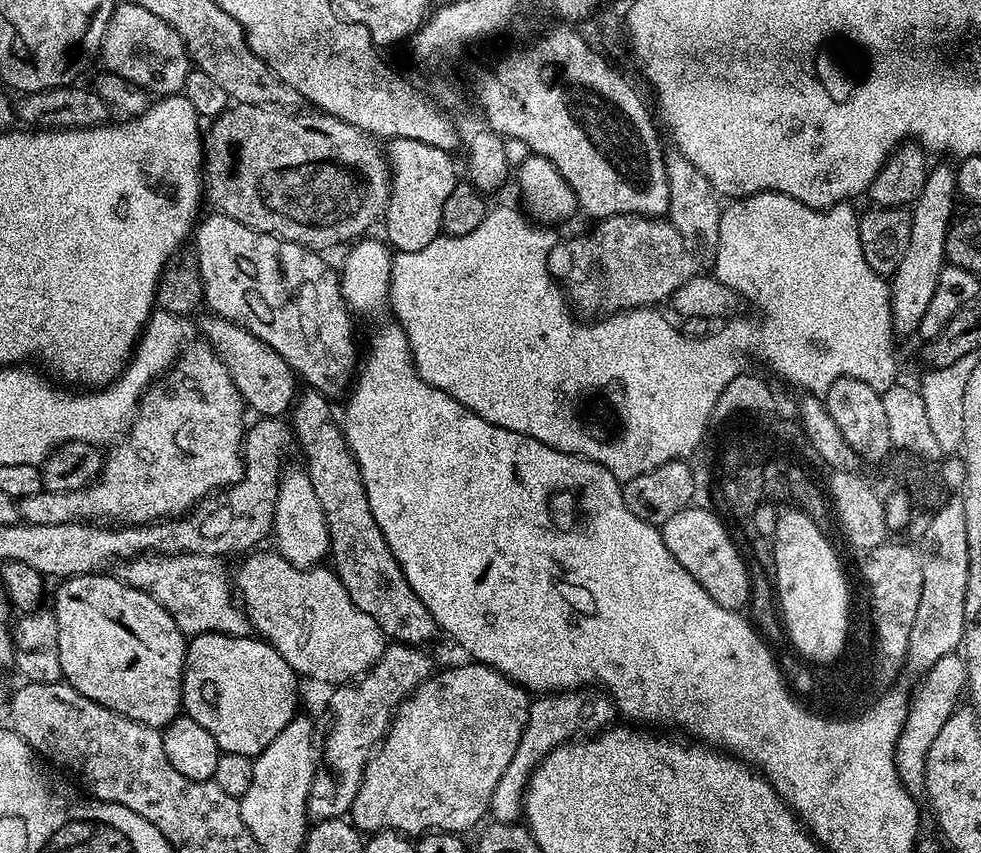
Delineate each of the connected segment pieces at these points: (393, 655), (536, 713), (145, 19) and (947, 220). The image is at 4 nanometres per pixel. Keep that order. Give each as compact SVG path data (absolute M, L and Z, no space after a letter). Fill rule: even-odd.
M399 642L389 643L384 653L380 655L380 661L359 683L352 682L347 686L340 686L340 696L336 696L336 708L340 708L340 720L330 720L328 732L328 746L334 754L333 766L330 767L331 775L334 777L334 787L330 796L334 801L335 811L336 808L340 811L337 813L344 814L351 809L360 779L364 777L365 763L373 749L384 739L394 705L401 698L407 697L417 684L421 684L433 675L432 660L424 652L427 651L420 646Z
M592 686L537 695L528 705L528 717L510 764L506 766L506 770L502 770L502 776L498 778L498 784L494 786L488 802L491 819L497 824L519 821L524 811L524 793L528 791L532 771L556 748L577 738L587 738L604 731L617 716L612 697Z
M126 2L115 5L108 19L108 25L104 31L104 40L100 43L99 59L104 59L103 71L112 73L126 83L136 88L147 90L149 93L159 94L161 97L174 96L184 91L184 83L190 71L188 51L182 42L182 38L162 18L150 14L150 10L142 10L142 6L130 6Z
M940 164L931 169L926 178L926 186L922 186L922 194L915 204L911 205L912 225L910 226L910 246L906 246L906 255L898 265L898 270L890 277L890 310L892 311L892 330L897 337L919 333L922 314L930 307L930 298L934 298L934 289L938 286L938 274L946 266L946 234L954 223L952 207L958 204L956 190L956 174L951 167Z

